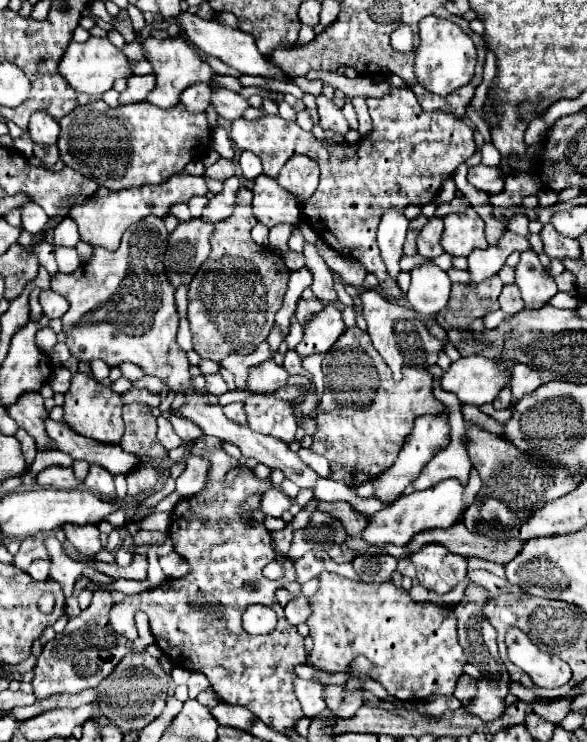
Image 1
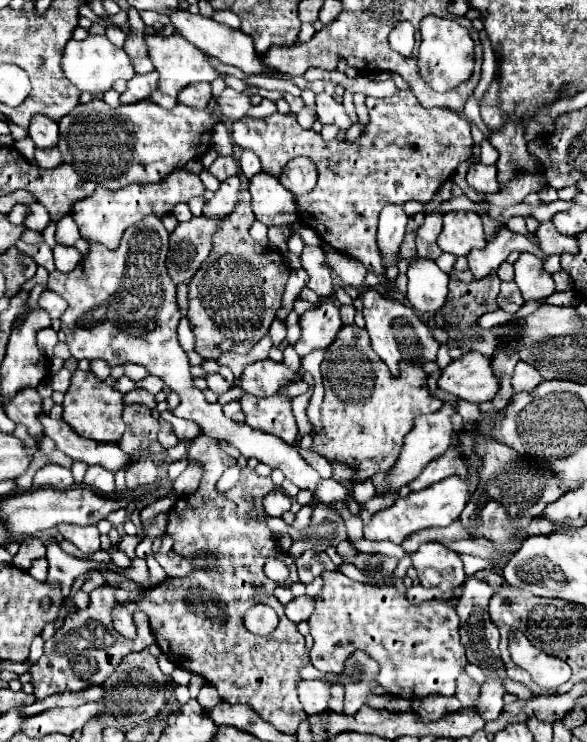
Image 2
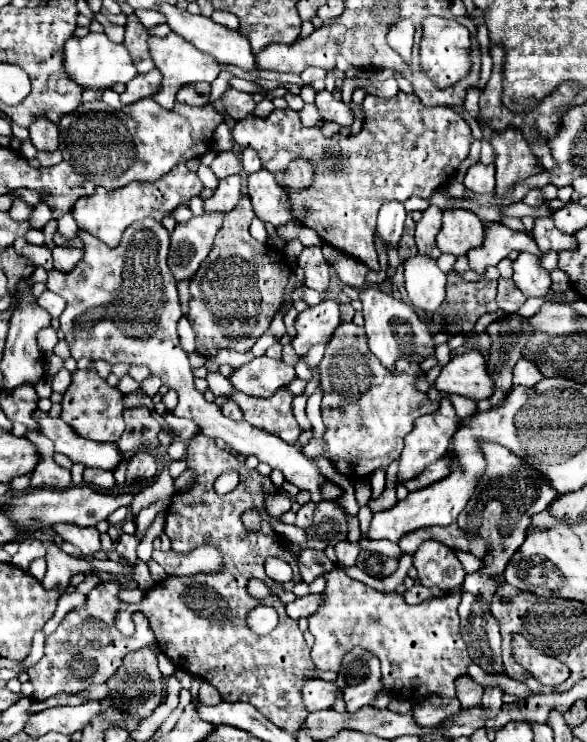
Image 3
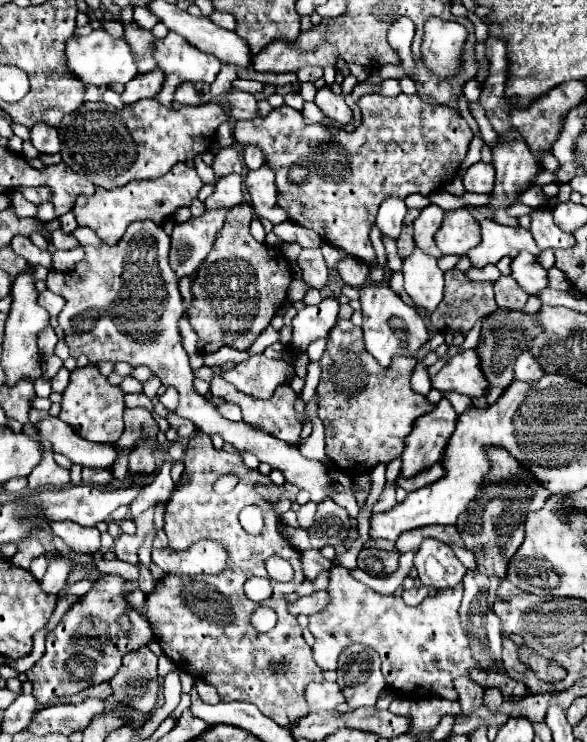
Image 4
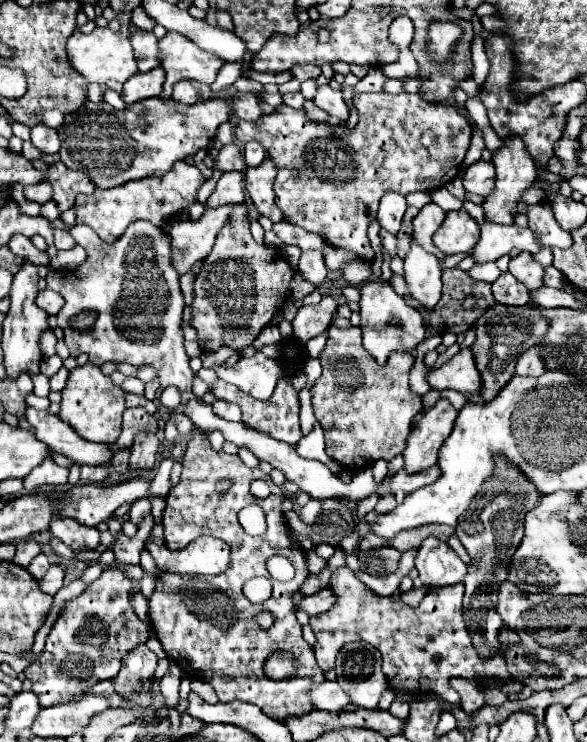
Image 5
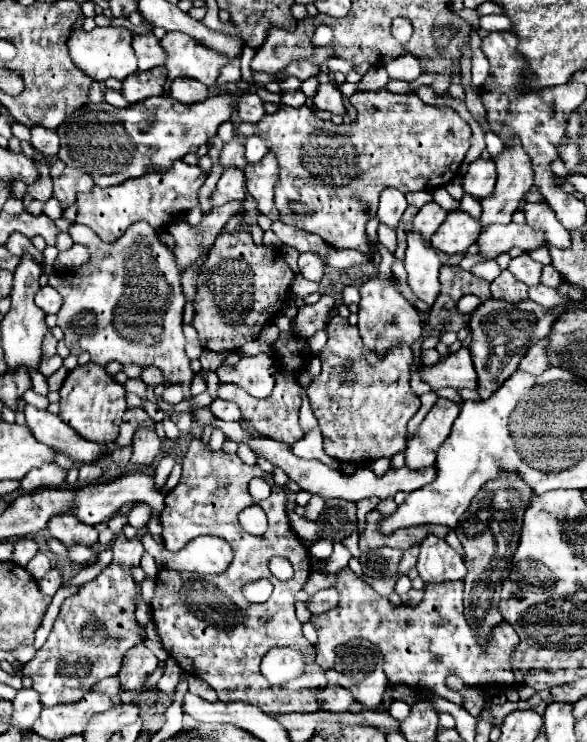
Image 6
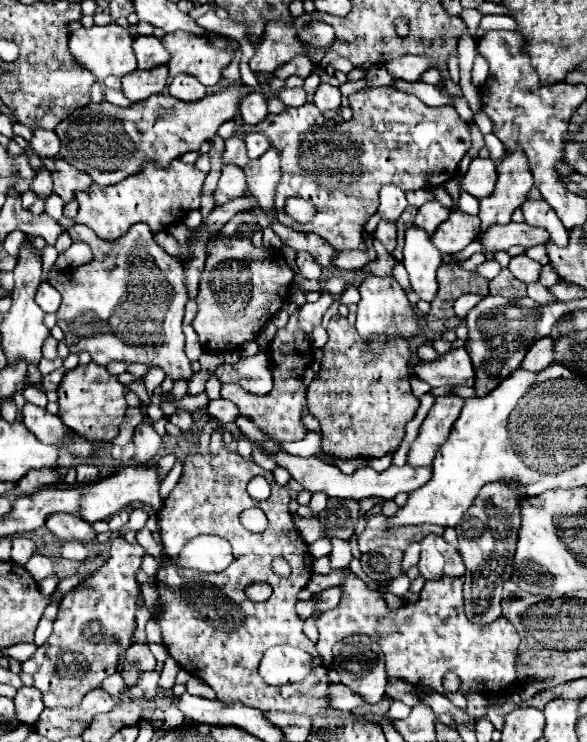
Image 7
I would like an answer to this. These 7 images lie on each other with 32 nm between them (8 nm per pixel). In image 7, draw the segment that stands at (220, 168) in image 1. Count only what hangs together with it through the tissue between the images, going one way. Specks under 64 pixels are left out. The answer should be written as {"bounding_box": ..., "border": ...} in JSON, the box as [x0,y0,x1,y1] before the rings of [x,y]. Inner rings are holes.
{"bounding_box":[222,136,248,168],"border":[[[232,136],[230,140],[226,140],[222,164],[234,164],[234,166],[244,168],[246,162],[248,162],[248,156],[246,156],[246,148],[244,148],[244,140],[238,136]]]}

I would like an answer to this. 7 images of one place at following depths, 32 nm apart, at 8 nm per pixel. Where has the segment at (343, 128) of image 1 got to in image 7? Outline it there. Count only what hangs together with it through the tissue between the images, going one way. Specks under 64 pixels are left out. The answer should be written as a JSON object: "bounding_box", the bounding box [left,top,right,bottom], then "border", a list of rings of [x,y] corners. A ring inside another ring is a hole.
{"bounding_box":[314,83,340,112],"border":[[[321,83],[314,94],[314,104],[324,112],[324,110],[340,110],[340,90],[332,84]]]}

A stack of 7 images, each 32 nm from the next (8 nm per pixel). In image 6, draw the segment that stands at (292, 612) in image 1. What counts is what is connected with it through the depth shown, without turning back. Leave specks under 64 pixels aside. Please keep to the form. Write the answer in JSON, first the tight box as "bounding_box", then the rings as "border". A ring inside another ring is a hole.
{"bounding_box":[304,588,338,614],"border":[[[328,588],[328,590],[320,590],[316,592],[314,596],[310,596],[304,604],[306,608],[312,612],[312,614],[322,614],[330,608],[336,606],[336,600],[338,600],[338,592],[334,588]]]}

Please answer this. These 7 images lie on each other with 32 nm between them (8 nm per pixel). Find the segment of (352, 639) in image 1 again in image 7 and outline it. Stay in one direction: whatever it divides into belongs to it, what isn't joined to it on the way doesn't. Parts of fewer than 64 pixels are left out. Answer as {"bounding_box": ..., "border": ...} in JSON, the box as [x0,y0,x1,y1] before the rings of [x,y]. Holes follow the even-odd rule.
{"bounding_box":[316,570,520,708],"border":[[[350,570],[342,584],[342,600],[334,610],[322,612],[316,618],[318,626],[318,663],[326,668],[334,663],[332,647],[354,634],[370,636],[380,644],[386,658],[388,678],[404,680],[416,688],[426,688],[446,696],[458,708],[466,708],[464,692],[480,690],[482,694],[502,694],[518,686],[516,678],[516,650],[520,636],[512,622],[498,618],[490,626],[476,626],[464,616],[462,580],[434,580],[426,582],[422,596],[416,604],[404,604],[398,610],[390,610],[382,594],[372,590]],[[446,672],[456,672],[462,680],[458,692],[446,692],[442,678]]]}

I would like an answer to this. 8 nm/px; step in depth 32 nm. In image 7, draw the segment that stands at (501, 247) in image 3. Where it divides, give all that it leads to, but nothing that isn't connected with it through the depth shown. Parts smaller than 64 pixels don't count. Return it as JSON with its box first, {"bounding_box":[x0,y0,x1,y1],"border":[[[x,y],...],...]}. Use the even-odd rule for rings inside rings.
{"bounding_box":[458,189,548,254],"border":[[[462,189],[460,190],[460,198],[458,204],[459,210],[464,213],[470,215],[478,215],[479,213],[479,201]],[[510,222],[506,226],[496,224],[496,226],[490,226],[480,236],[480,242],[482,242],[482,252],[488,252],[488,254],[508,250],[510,246],[522,246],[524,250],[528,250],[532,246],[546,244],[548,232],[544,232],[540,228],[532,228],[526,222],[522,222],[522,224]]]}

